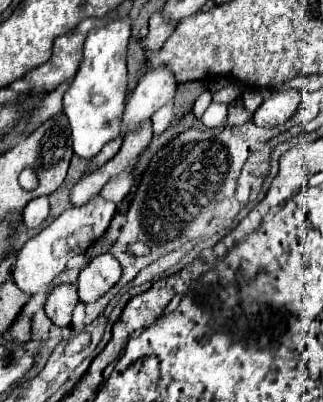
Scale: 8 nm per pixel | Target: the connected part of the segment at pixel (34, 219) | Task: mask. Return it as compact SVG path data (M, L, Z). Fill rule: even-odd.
M40 196L40 198L32 200L32 202L28 202L28 206L24 208L24 220L22 220L22 224L28 230L34 230L34 228L38 228L48 218L48 212L50 212L48 198Z

